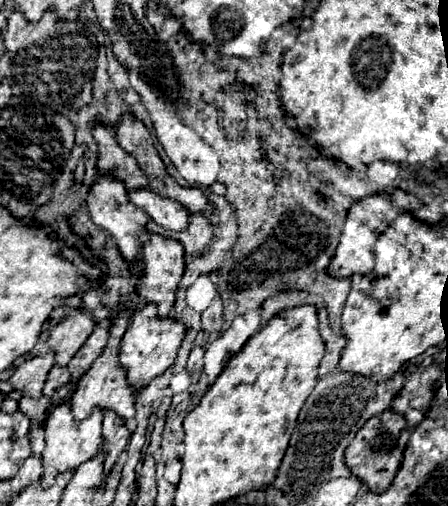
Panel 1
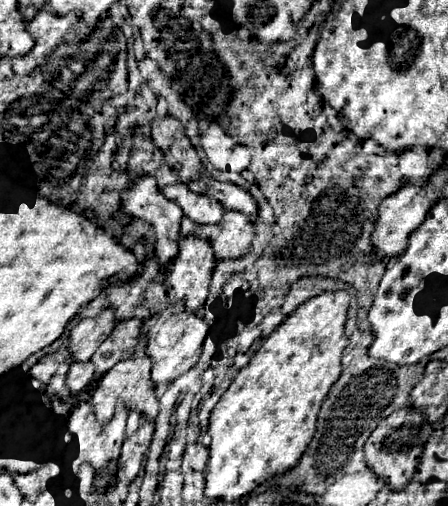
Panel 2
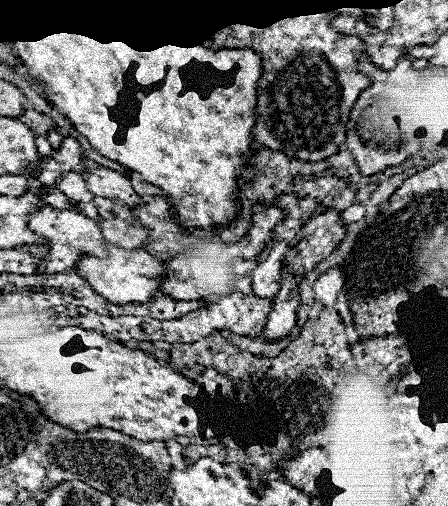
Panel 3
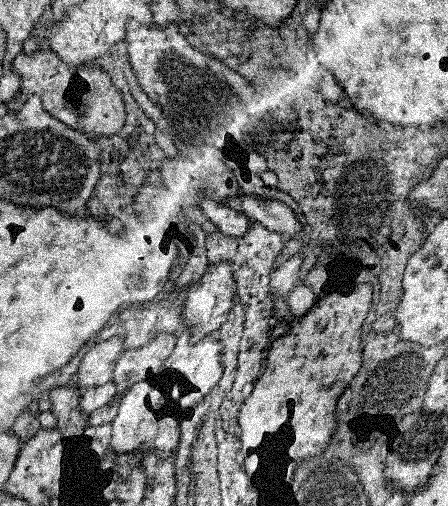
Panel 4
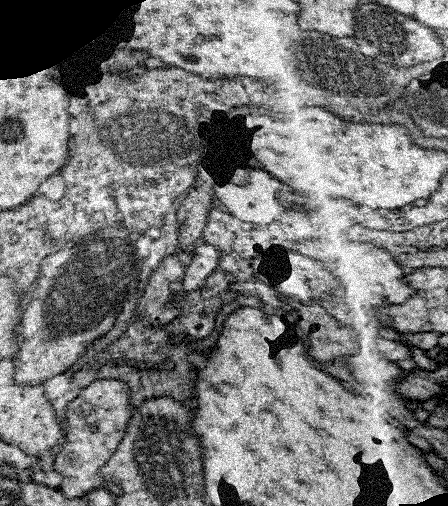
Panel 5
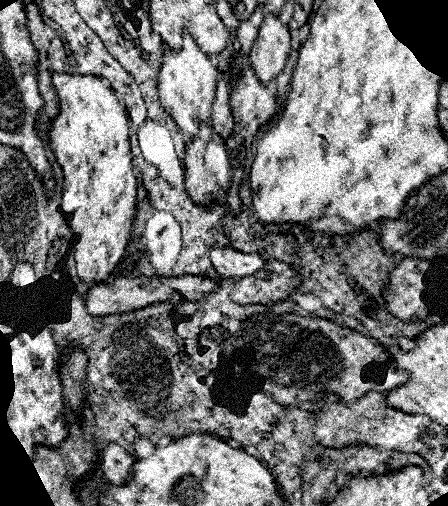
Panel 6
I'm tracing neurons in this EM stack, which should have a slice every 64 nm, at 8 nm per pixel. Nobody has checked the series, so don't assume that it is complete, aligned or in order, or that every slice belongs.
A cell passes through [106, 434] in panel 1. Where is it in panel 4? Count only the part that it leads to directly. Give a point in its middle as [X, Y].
[160, 471]

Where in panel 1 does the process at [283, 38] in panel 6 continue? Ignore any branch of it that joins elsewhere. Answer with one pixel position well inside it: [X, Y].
[67, 337]

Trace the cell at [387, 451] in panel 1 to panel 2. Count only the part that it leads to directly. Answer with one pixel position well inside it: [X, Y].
[396, 448]

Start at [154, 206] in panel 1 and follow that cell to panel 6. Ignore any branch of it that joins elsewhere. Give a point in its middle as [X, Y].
[228, 262]

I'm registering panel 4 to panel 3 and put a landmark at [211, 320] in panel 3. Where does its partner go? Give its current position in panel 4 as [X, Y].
[257, 280]

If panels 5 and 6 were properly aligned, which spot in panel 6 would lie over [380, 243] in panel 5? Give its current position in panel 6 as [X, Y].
[154, 96]

